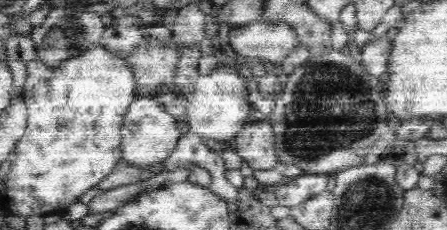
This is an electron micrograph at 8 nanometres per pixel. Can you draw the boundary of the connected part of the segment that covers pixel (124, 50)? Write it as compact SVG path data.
M129 16L120 18L111 26L106 27L99 45L116 58L127 57L142 39L142 20Z

